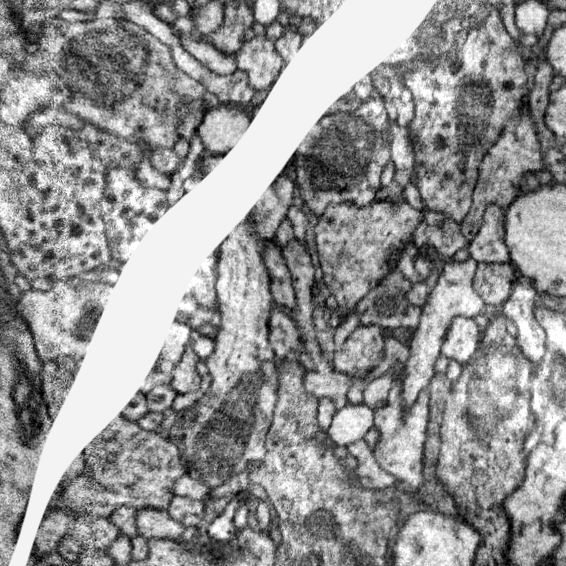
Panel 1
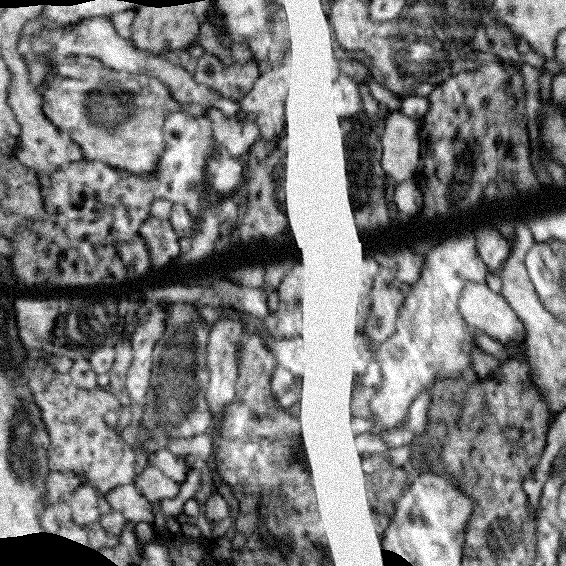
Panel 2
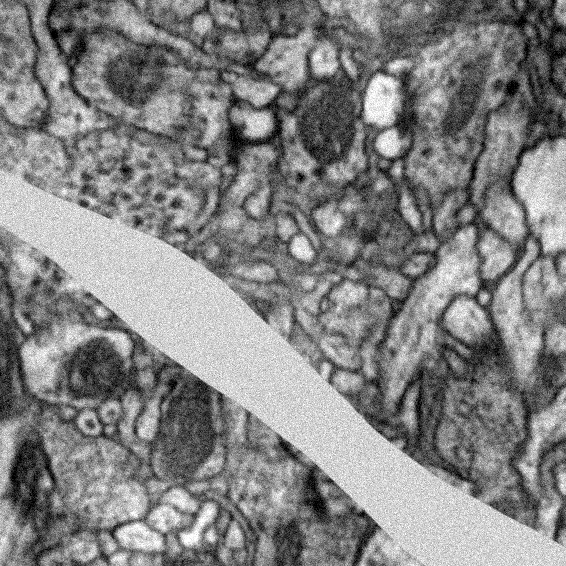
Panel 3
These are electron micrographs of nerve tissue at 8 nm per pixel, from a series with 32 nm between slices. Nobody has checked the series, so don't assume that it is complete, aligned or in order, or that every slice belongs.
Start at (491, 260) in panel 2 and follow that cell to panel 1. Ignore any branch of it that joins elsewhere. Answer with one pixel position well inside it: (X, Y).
(494, 284)

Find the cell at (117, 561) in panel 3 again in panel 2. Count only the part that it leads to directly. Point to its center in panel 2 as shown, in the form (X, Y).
(113, 524)

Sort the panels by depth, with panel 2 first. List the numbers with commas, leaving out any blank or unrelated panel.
2, 3, 1

